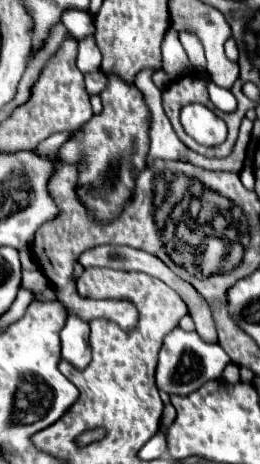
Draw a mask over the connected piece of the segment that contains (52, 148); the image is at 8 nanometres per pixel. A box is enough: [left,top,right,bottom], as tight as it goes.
[36,132,72,156]

